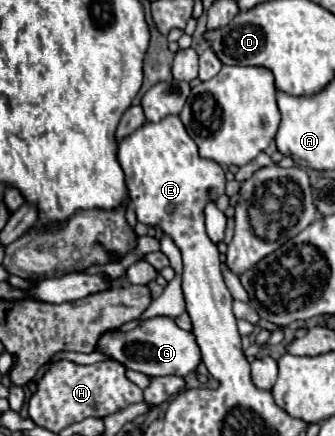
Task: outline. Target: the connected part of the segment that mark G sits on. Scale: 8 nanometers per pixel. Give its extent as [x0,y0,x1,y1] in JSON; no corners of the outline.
[98,316,202,378]

